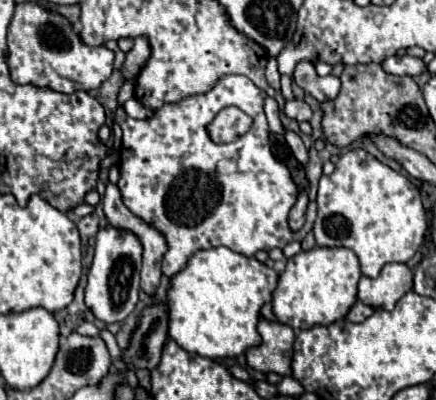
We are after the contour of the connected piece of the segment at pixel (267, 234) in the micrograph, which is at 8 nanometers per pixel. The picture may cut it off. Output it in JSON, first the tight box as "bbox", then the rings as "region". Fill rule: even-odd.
{"bbox":[117,75,317,279],"region":[[[225,75],[225,79],[221,79],[213,91],[195,95],[189,99],[189,103],[177,103],[177,107],[161,107],[161,111],[155,111],[149,119],[131,119],[123,107],[117,109],[117,123],[123,129],[123,147],[119,153],[121,179],[117,187],[121,189],[123,203],[129,207],[129,211],[133,211],[145,223],[155,225],[165,235],[169,251],[163,257],[163,275],[169,279],[177,275],[197,251],[223,245],[245,257],[251,257],[257,251],[269,251],[275,247],[283,249],[291,241],[301,241],[313,229],[317,213],[315,203],[309,203],[307,223],[299,233],[291,233],[287,227],[287,215],[297,199],[297,187],[289,169],[271,153],[271,131],[263,113],[265,97],[265,91],[255,87],[251,79],[241,75]],[[227,105],[235,105],[251,115],[253,125],[245,135],[231,143],[215,143],[207,127],[215,119],[217,111]]]}

